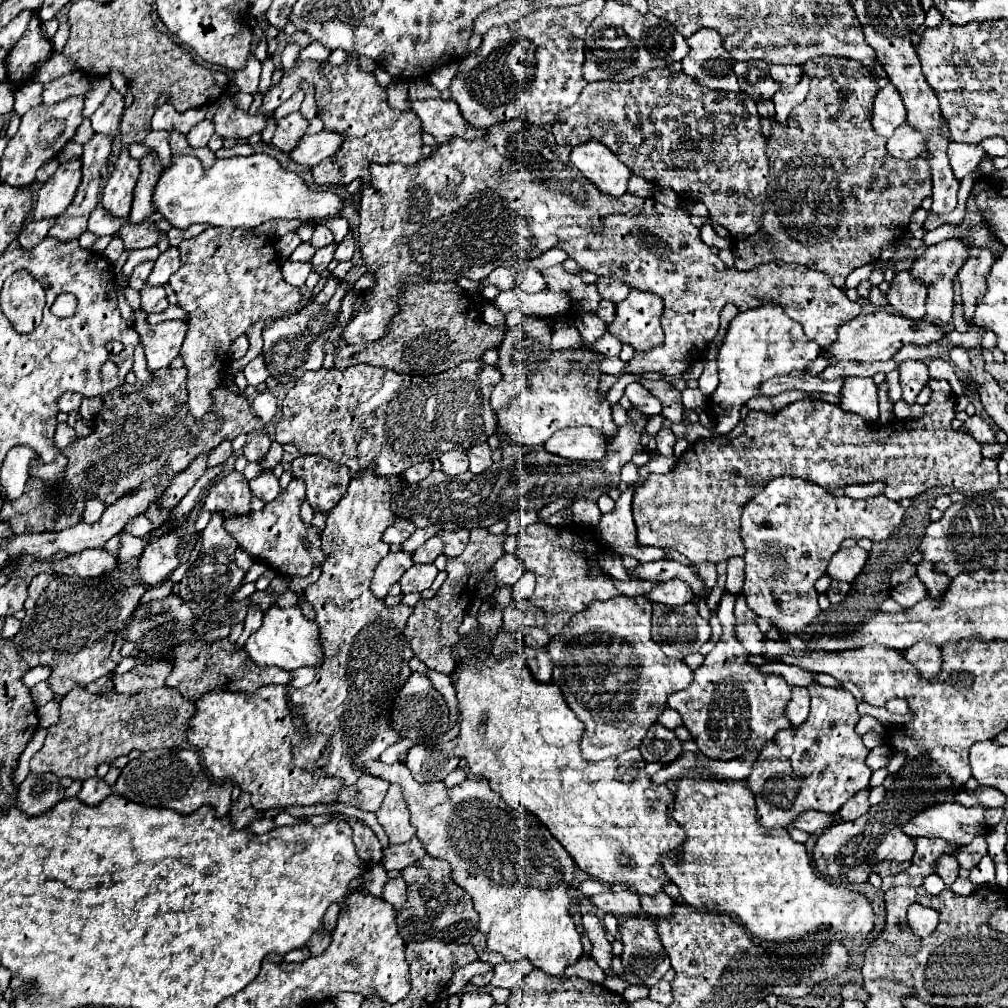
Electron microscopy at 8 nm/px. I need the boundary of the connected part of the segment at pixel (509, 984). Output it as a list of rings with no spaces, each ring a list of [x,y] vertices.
[[[522,959],[516,963],[500,963],[494,967],[494,977],[490,981],[492,987],[504,987],[504,989],[512,989],[520,983],[520,979],[524,975],[528,975],[534,969],[534,965],[530,965],[530,961]]]

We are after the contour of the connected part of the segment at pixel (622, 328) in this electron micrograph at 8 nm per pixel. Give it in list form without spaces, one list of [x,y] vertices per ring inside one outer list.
[[[630,289],[630,295],[616,305],[616,319],[612,325],[608,325],[608,331],[616,335],[622,343],[632,345],[636,351],[650,351],[652,347],[658,347],[664,341],[664,331],[660,325],[662,311],[664,311],[664,305],[658,295]]]

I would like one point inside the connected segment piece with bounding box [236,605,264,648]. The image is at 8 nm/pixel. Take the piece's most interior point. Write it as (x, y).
(254, 619)

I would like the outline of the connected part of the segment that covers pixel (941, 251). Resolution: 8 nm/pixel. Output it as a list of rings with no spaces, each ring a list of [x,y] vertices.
[[[948,239],[942,241],[938,245],[932,245],[926,249],[926,253],[912,265],[910,273],[920,279],[924,285],[928,285],[928,299],[926,301],[926,314],[934,323],[942,323],[942,325],[950,325],[952,323],[953,307],[954,307],[954,277],[958,275],[958,271],[962,269],[962,265],[968,261],[970,257],[970,249],[964,247],[960,243],[960,247],[956,247],[956,239]]]

